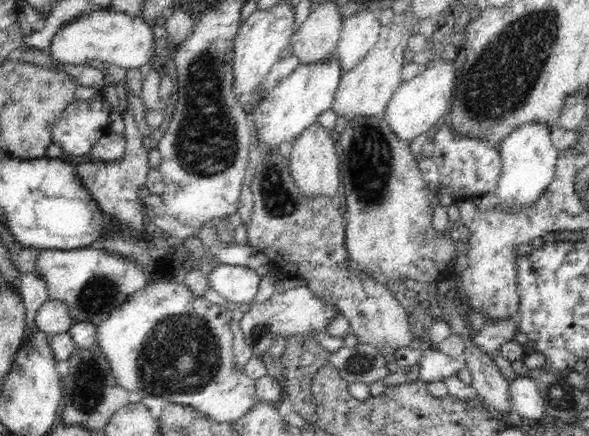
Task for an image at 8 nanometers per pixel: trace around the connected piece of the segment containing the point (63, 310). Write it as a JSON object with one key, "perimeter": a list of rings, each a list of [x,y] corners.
{"perimeter":[[[46,300],[35,317],[35,327],[49,337],[66,333],[74,322],[66,304],[60,300]]]}

